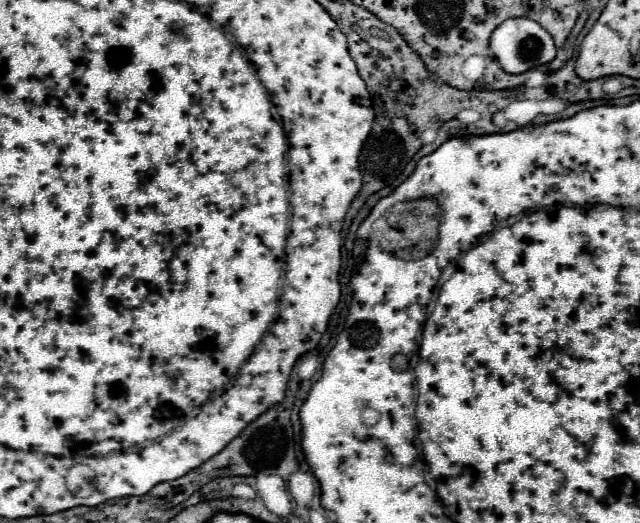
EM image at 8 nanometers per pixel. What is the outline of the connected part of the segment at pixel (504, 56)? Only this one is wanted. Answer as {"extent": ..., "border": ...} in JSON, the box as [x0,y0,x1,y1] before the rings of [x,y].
{"extent":[490,18,556,74],"border":[[[510,18],[502,22],[490,36],[490,50],[494,52],[502,70],[508,74],[522,74],[536,66],[548,64],[556,58],[556,46],[552,36],[530,18]]]}

